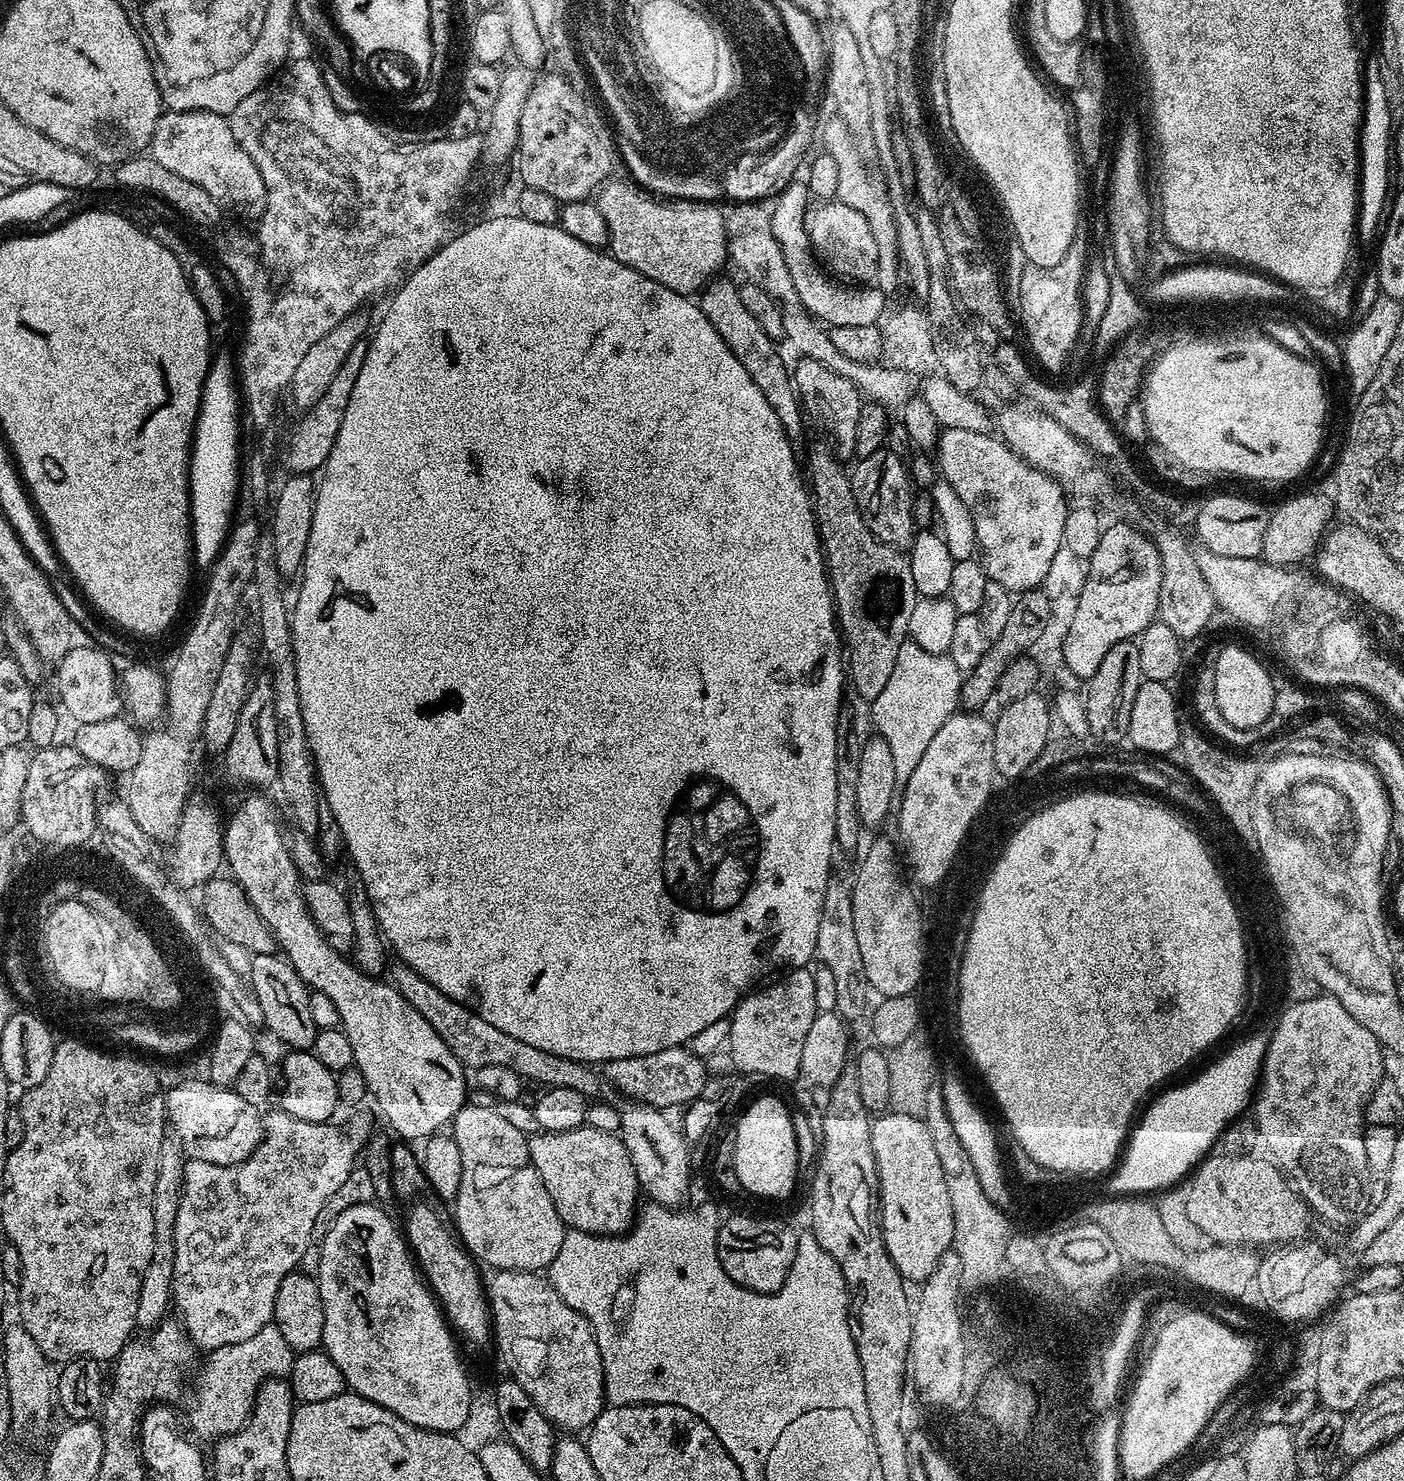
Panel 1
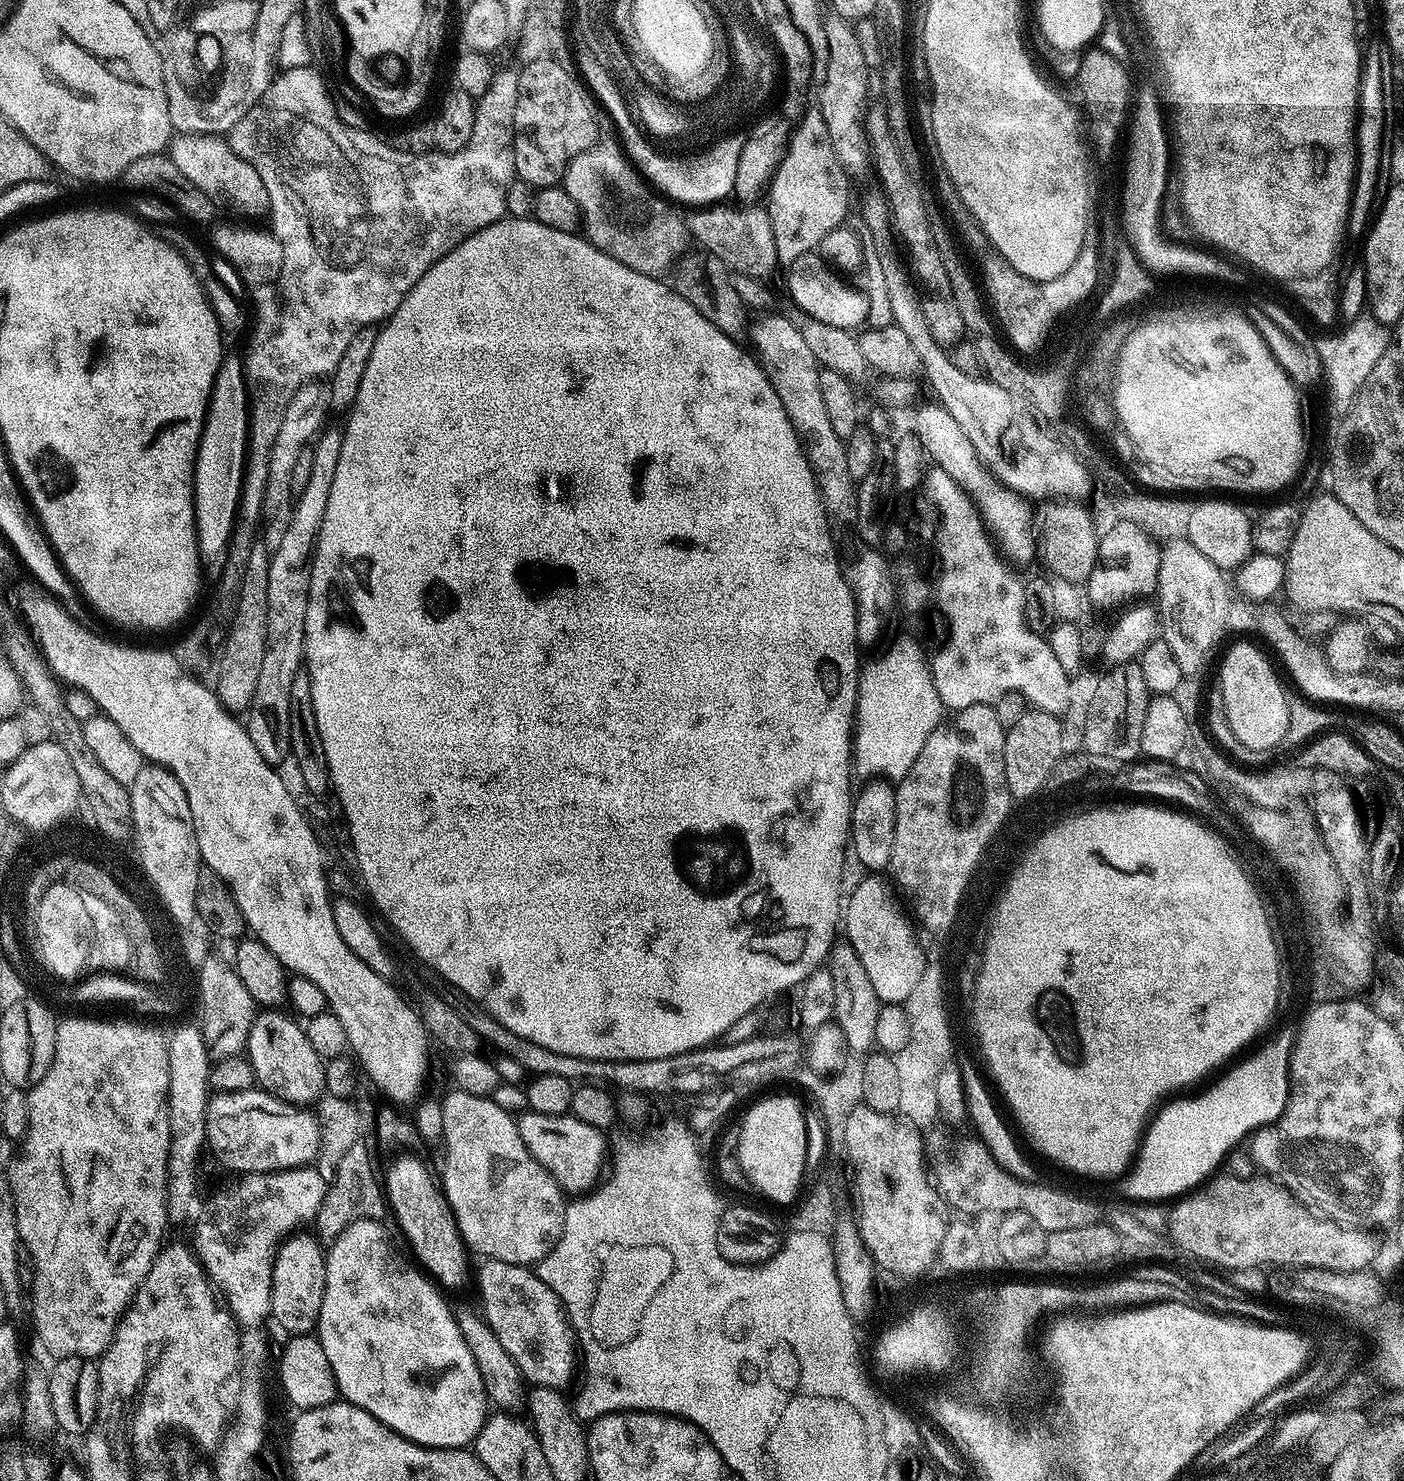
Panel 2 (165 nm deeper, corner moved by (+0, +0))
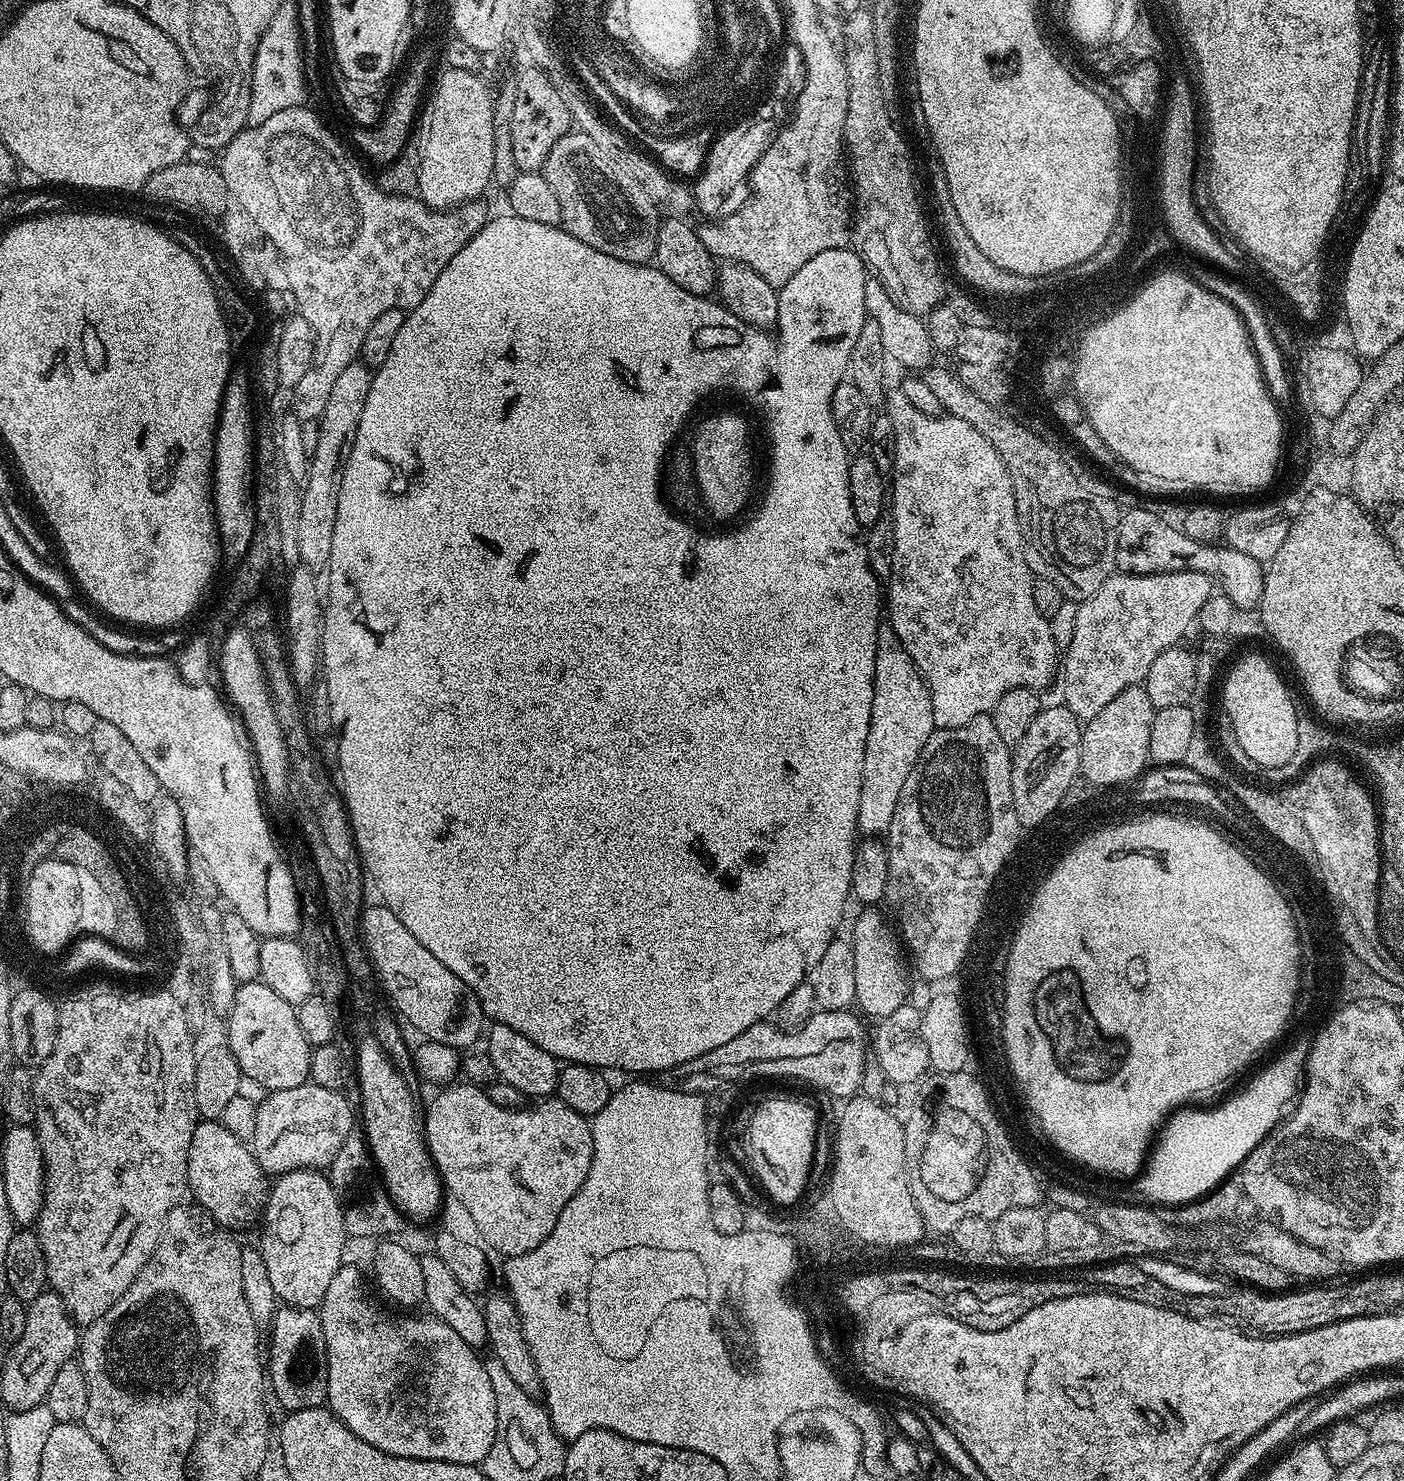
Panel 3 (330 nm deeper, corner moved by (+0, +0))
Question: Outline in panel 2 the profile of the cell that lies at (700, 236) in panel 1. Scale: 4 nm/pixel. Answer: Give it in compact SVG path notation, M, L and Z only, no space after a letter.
M590 147L571 160L564 171L562 181L566 194L574 198L580 211L583 235L588 243L610 254L610 258L622 262L622 266L630 266L630 270L638 270L638 274L659 277L667 273L675 265L681 253L685 251L685 221L682 216L670 208L672 206L663 195L657 194L649 187L644 177L639 171L634 170L633 165L629 163L625 153L619 147L616 147L617 149L600 147Z

